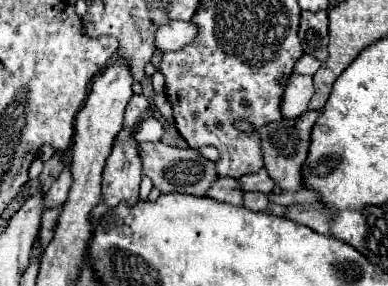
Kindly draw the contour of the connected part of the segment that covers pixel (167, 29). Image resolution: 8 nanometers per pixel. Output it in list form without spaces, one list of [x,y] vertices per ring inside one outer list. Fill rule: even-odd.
[[[168,22],[162,28],[158,28],[154,44],[162,52],[180,50],[194,40],[196,32],[198,28],[192,22]]]

